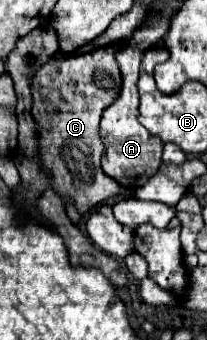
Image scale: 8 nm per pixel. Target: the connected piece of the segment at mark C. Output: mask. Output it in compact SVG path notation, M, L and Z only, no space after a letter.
M114 41L96 47L78 59L46 63L36 71L36 79L32 81L32 115L40 135L40 161L52 171L52 187L58 197L66 203L74 203L80 215L86 215L92 207L100 205L100 201L122 195L120 185L100 169L104 145L98 133L102 111L120 95L122 73L116 61L120 51L122 41Z

